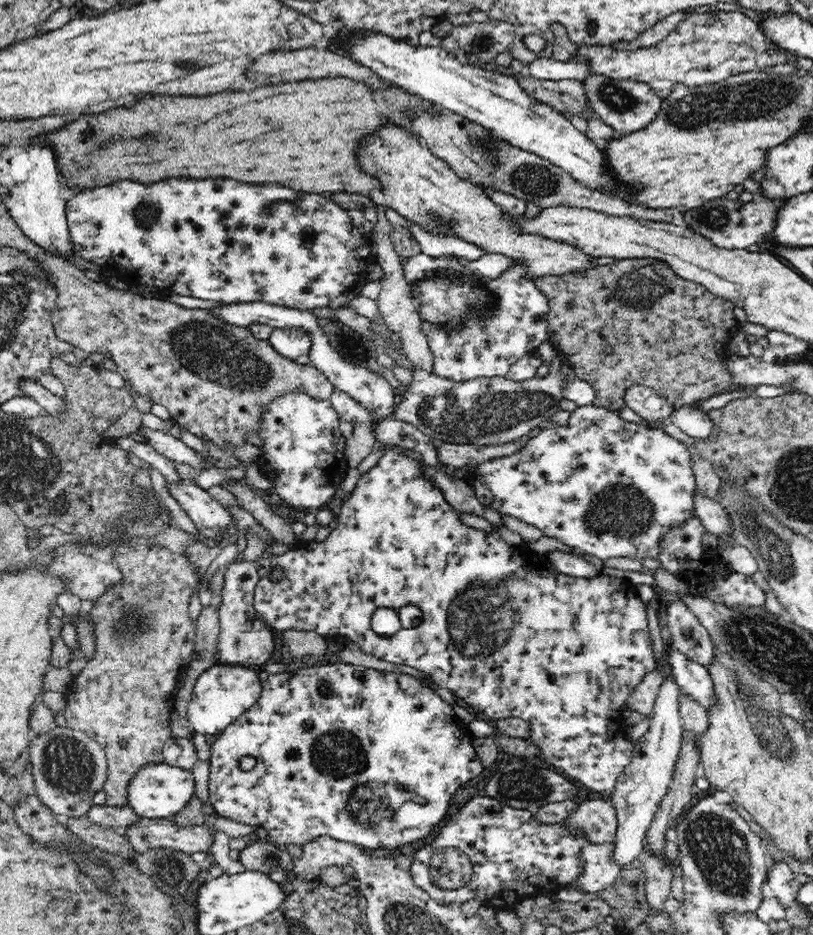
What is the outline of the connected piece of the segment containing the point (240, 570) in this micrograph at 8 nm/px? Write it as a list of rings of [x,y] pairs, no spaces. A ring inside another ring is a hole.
[[[239,557],[224,570],[225,582],[222,590],[222,605],[219,607],[220,635],[217,644],[218,661],[238,666],[263,669],[263,665],[274,654],[274,632],[254,609],[255,587],[258,574],[255,563],[244,563]]]

